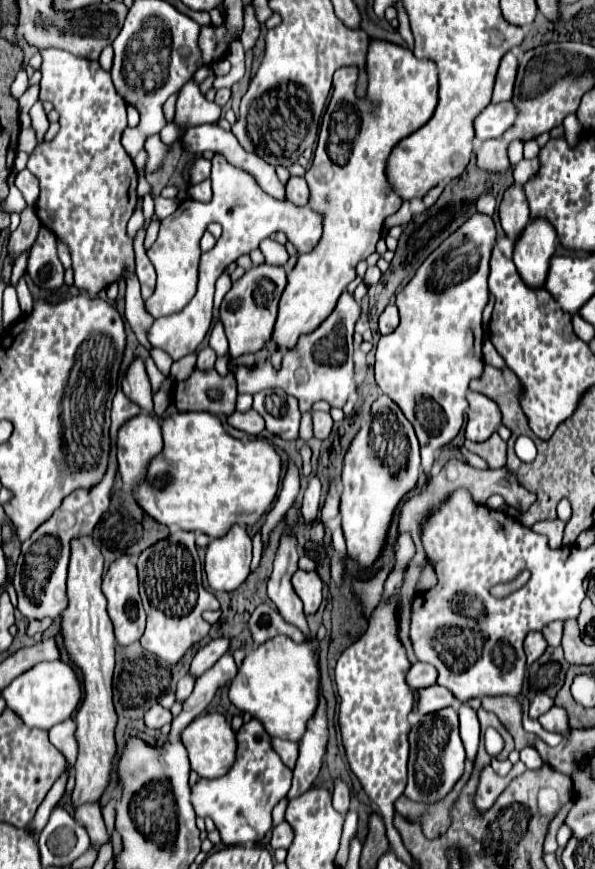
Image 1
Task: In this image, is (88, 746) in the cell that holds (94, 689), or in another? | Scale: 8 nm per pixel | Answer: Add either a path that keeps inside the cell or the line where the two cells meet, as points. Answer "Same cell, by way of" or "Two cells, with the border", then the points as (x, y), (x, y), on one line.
Same cell, by way of (89, 745)

